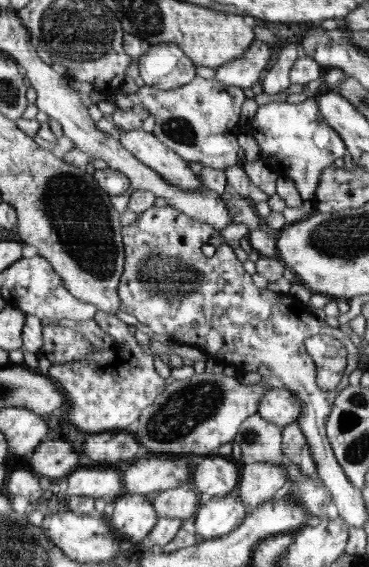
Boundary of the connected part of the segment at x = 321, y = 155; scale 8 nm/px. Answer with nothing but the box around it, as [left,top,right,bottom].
[248,98,347,201]

